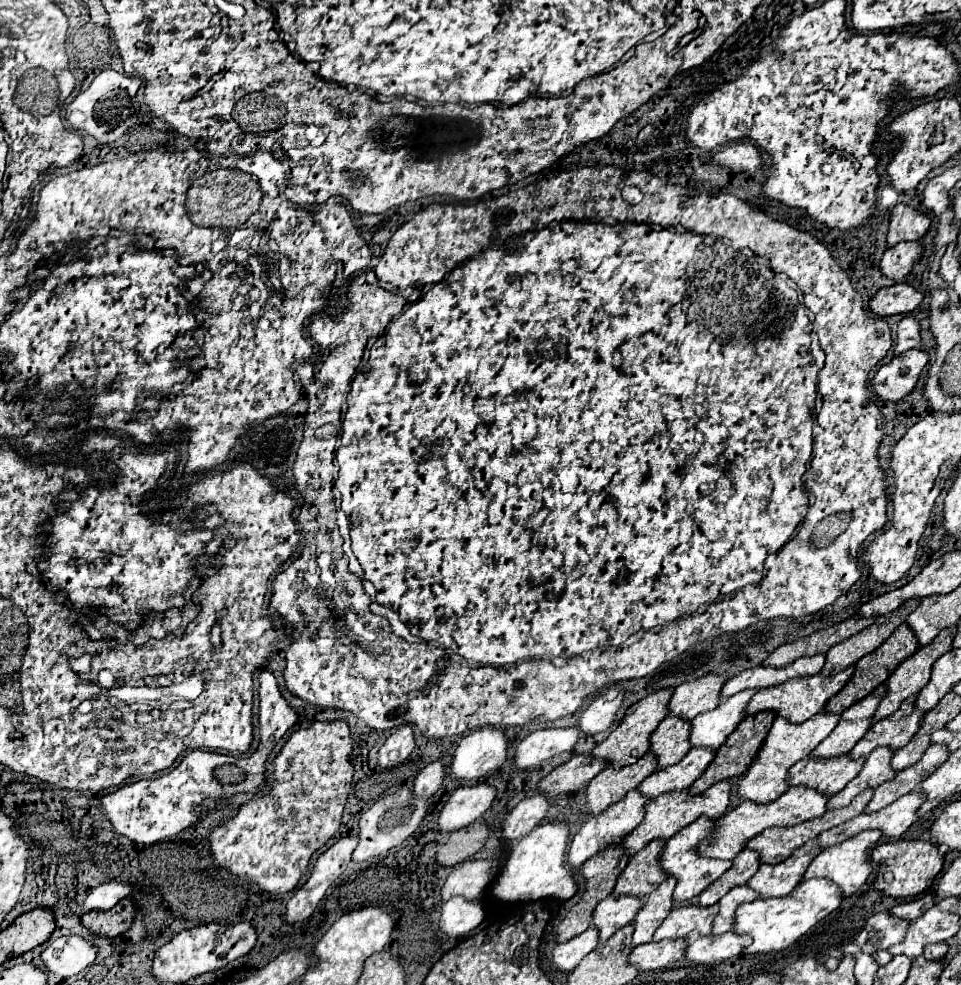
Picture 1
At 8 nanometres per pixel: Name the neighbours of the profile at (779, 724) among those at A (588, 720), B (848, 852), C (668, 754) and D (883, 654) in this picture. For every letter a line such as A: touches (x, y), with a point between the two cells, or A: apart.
A: apart
B: apart
C: apart
D: touches (831, 712)

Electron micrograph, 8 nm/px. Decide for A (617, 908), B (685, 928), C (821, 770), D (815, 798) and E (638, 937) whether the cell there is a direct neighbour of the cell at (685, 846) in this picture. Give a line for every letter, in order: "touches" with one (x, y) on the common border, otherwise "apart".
A: apart
B: touches (685, 903)
C: apart
D: touches (705, 856)
E: touches (673, 888)

